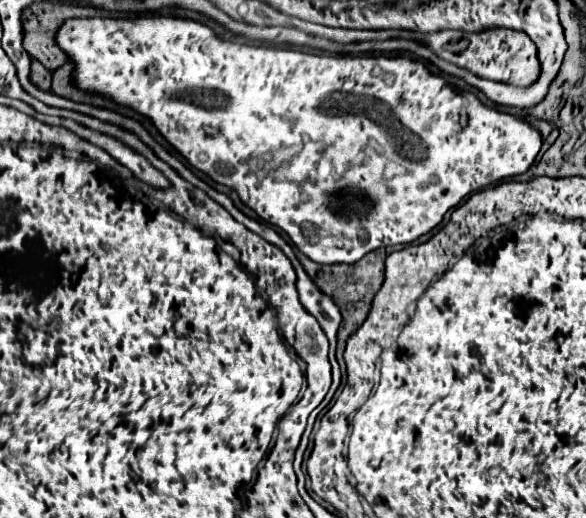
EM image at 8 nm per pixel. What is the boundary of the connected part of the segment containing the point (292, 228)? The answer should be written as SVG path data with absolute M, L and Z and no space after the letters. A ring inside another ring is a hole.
M152 17L152 19L68 19L58 35L56 41L60 49L64 49L76 65L74 83L84 91L96 91L108 95L120 105L128 105L138 113L150 117L156 129L166 137L166 141L182 153L188 163L206 175L210 175L216 183L234 187L240 199L252 207L264 221L280 227L290 235L296 247L308 255L312 261L320 265L332 263L356 263L368 251L392 245L410 243L428 231L432 231L444 217L444 213L456 207L466 195L472 191L484 189L498 181L522 175L530 169L534 159L540 153L542 137L540 133L528 125L526 121L494 111L482 105L472 93L454 91L442 77L432 75L422 63L398 57L329 55L326 53L304 53L300 49L272 49L272 47L252 47L240 45L230 41L220 41L206 25L190 21L190 19L176 19L176 17ZM290 147L302 147L296 155L286 163L282 161L276 169L270 169L270 161L274 161L276 151L284 151ZM388 165L394 165L396 171L386 175Z

